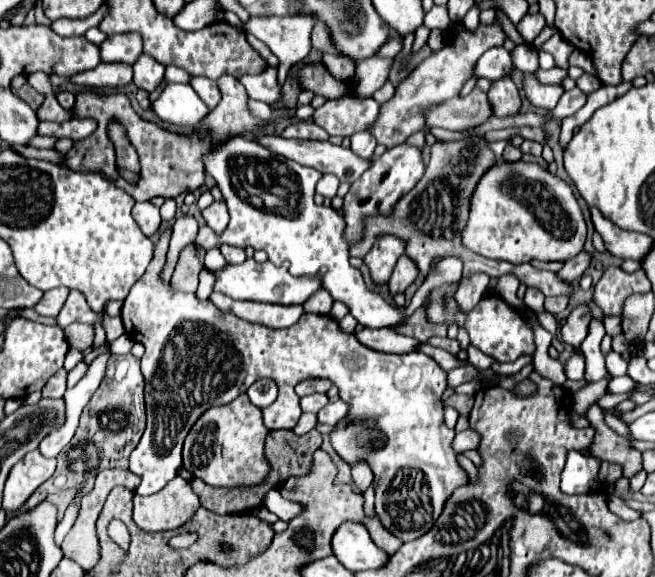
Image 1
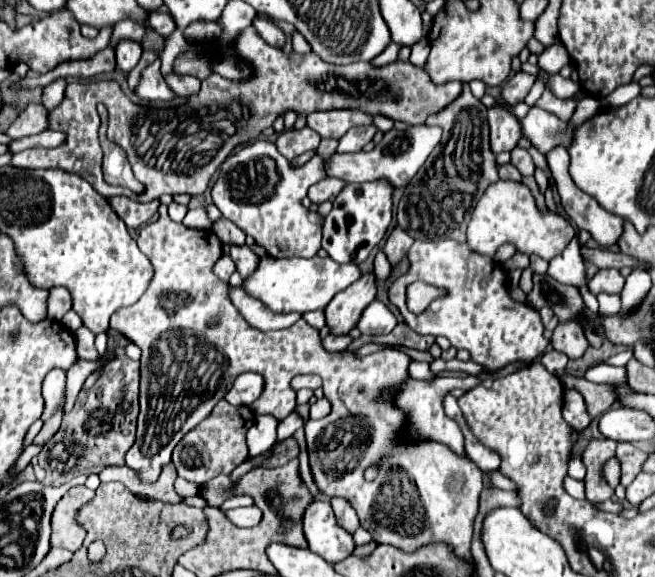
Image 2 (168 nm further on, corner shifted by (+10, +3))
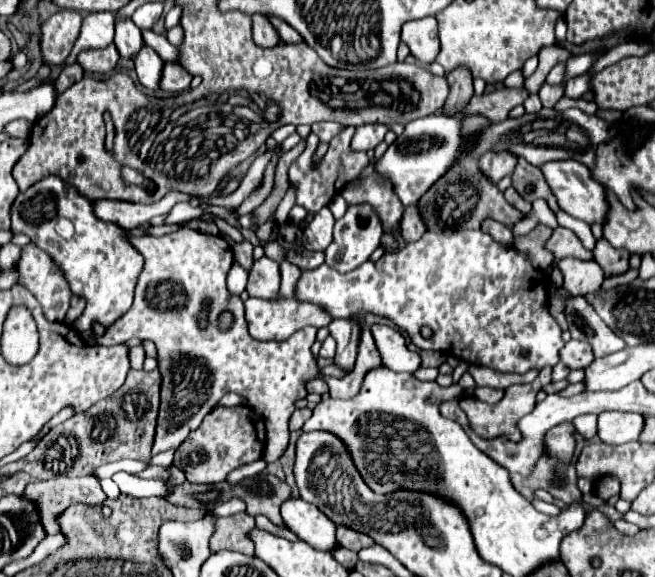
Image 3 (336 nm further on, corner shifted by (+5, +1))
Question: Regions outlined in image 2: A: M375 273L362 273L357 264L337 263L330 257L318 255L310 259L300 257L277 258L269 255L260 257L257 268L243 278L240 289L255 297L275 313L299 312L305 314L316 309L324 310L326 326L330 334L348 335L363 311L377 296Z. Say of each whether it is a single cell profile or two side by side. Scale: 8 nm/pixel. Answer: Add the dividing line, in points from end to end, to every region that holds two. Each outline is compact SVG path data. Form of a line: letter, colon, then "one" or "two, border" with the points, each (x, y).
A: two, border (362, 273), (344, 289), (337, 292), (324, 307), (324, 310)

